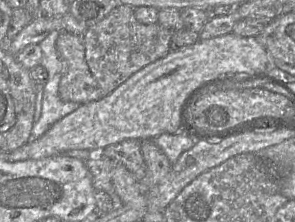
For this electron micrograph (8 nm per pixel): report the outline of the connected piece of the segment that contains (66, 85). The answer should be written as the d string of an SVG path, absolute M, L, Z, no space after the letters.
M59 30L56 49L62 62L58 89L60 99L80 105L102 99L104 92L85 60L83 36Z

